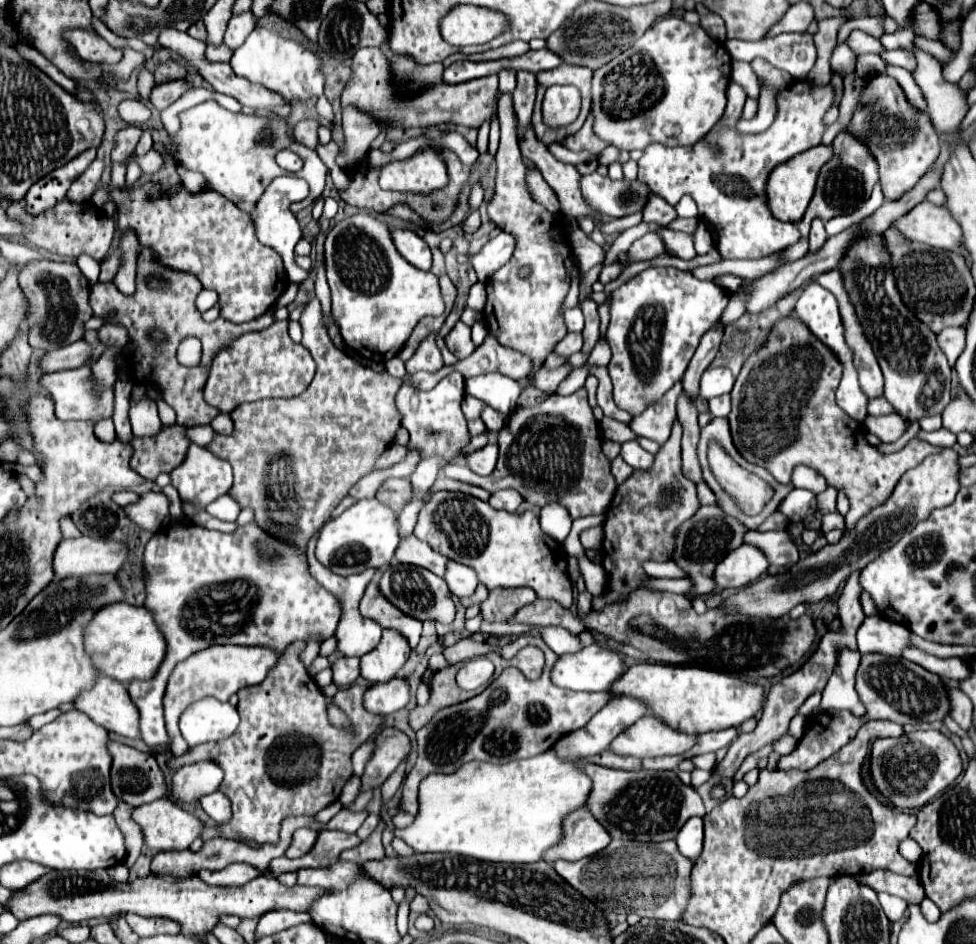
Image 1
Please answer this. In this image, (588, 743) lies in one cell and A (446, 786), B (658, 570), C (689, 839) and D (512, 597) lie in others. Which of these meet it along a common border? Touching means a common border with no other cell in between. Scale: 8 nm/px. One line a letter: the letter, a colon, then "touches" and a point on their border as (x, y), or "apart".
A: touches (560, 759)
B: apart
C: apart
D: apart

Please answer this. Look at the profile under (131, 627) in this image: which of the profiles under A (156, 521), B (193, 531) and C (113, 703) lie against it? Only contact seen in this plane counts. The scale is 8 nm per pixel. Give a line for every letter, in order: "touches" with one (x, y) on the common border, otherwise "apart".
A: apart
B: touches (164, 649)
C: touches (112, 678)

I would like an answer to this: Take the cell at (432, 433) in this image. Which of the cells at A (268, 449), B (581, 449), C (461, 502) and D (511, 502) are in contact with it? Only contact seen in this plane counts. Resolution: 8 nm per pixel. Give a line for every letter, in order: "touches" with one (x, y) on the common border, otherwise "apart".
A: touches (396, 405)
B: touches (449, 462)
C: apart
D: apart

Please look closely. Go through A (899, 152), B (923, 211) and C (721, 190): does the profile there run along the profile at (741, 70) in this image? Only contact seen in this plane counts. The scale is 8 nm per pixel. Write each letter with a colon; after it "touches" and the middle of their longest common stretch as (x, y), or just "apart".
A: apart
B: apart
C: touches (741, 87)

